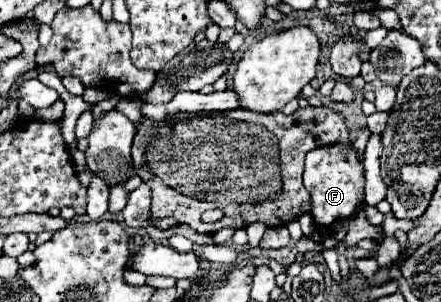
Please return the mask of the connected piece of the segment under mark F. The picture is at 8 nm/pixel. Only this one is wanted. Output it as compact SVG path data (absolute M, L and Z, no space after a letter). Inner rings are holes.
M332 145L310 151L306 155L304 187L312 197L312 219L316 221L316 225L328 227L340 219L352 217L358 201L364 195L364 167L358 163L354 147Z

